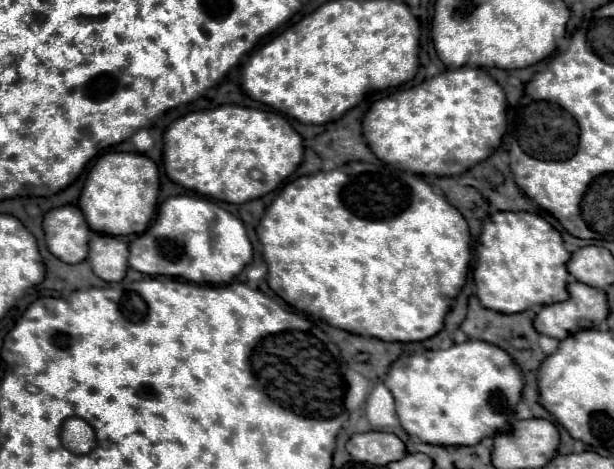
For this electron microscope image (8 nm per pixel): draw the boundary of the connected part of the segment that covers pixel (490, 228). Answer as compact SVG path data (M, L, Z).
M495 211L483 221L483 231L477 241L477 267L473 273L475 285L477 285L477 297L483 307L499 311L499 313L521 313L527 309L533 309L537 305L551 305L561 303L569 299L567 293L567 267L569 251L563 247L563 239L559 231L547 223L537 213L511 213L511 211Z

